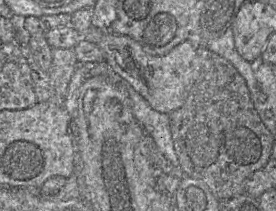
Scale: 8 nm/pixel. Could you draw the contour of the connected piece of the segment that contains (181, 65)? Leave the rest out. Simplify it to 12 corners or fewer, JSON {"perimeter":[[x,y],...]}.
{"perimeter":[[91,26],[111,68],[160,113],[182,107],[200,75],[189,41],[166,55]]}

